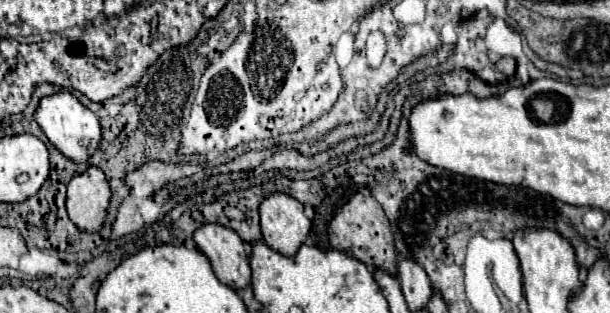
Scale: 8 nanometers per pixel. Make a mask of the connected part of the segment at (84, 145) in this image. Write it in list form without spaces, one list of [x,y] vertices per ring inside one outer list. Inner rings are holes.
[[[56,91],[48,97],[42,97],[36,111],[34,111],[34,121],[40,125],[40,129],[44,131],[44,135],[50,139],[50,143],[54,147],[76,163],[86,161],[98,147],[100,123],[98,123],[96,113],[92,113],[86,105],[82,105],[68,91]]]

